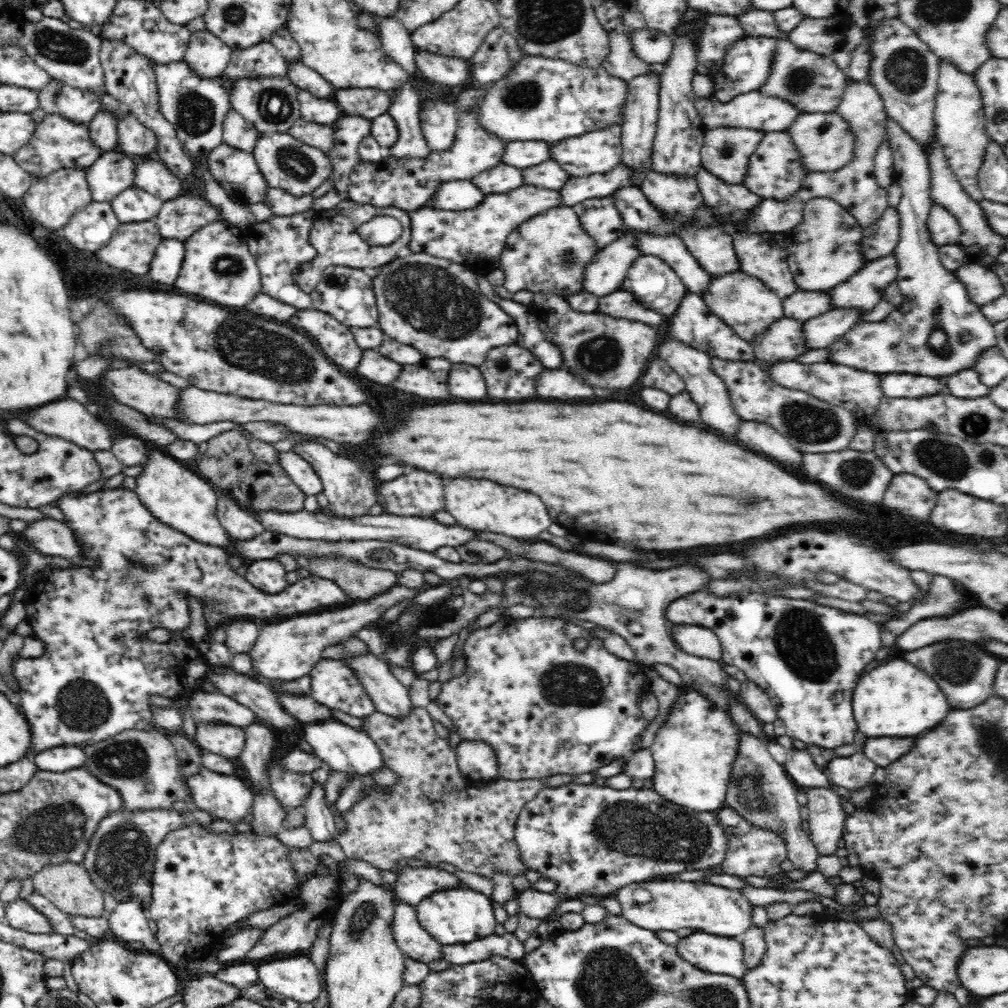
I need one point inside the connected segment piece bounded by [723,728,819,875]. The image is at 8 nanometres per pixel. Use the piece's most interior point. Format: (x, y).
(760, 789)

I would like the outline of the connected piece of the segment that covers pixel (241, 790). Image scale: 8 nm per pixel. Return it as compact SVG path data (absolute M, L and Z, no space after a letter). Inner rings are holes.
M200 765L198 772L185 777L193 805L210 813L216 819L237 821L246 828L244 818L252 810L252 790L235 775L225 775Z

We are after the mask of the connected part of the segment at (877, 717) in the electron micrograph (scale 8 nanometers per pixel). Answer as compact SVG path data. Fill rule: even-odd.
M906 660L886 662L866 672L852 697L853 714L860 732L867 737L914 737L926 726L934 726L952 710L938 684Z

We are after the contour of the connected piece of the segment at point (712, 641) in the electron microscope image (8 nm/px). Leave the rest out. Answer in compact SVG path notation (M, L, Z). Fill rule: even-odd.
M675 624L670 633L683 652L699 658L721 659L721 643L712 629Z

